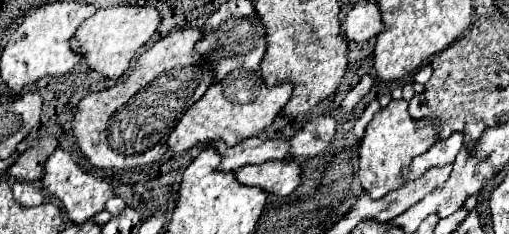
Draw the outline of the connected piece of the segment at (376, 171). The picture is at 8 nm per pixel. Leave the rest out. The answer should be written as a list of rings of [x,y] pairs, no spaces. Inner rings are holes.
[[[391,101],[385,109],[375,113],[371,123],[365,129],[361,147],[359,147],[359,179],[363,191],[379,199],[387,191],[397,189],[403,185],[403,167],[411,165],[411,159],[415,155],[421,155],[431,147],[439,137],[439,121],[437,119],[413,119],[407,111],[407,101]]]

